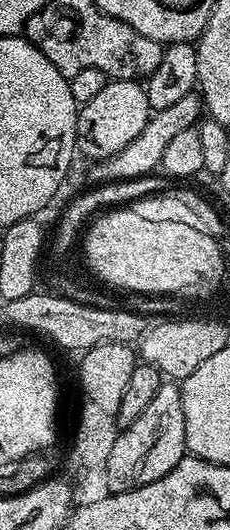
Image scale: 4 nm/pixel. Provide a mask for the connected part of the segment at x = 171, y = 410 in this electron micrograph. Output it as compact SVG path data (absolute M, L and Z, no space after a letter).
M163 382L149 406L132 423L126 425L110 441L108 458L108 486L111 492L131 492L149 482L157 482L185 455L185 414L183 413L183 394L175 382Z

